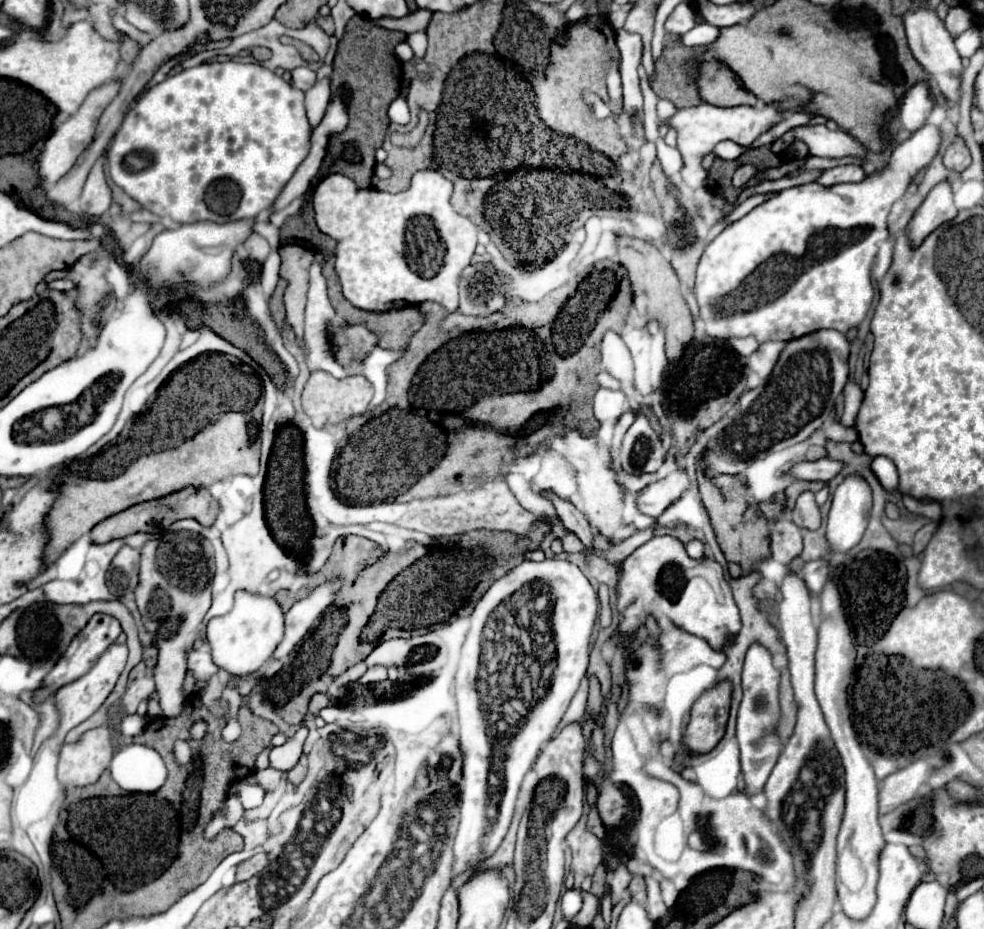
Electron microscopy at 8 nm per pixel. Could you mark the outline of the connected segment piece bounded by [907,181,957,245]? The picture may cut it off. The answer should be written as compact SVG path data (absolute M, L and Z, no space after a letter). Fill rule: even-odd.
M949 181L937 183L929 195L923 199L919 209L915 211L909 223L909 239L911 245L919 245L931 231L935 231L941 223L957 217L957 207L953 203L953 191Z

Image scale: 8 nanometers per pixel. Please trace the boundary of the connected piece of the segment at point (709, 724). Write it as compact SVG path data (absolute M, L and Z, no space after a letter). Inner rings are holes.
M723 681L705 691L691 709L691 723L685 733L685 743L695 753L711 751L725 733L729 717L731 683Z

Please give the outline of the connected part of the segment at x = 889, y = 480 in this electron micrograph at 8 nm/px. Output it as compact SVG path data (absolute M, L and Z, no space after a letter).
M875 457L871 461L871 471L873 475L879 479L881 487L887 491L887 493L897 493L897 483L899 483L899 475L897 475L897 467L891 459L887 457Z

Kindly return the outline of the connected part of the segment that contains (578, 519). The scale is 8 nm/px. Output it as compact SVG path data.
M549 495L549 499L555 505L555 509L557 509L561 521L563 521L565 529L569 529L571 533L575 533L581 539L581 543L585 545L585 549L587 549L585 555L593 555L591 553L591 549L593 549L593 535L589 531L589 523L585 521L585 517L571 503L561 501L559 497L553 497L553 495Z

